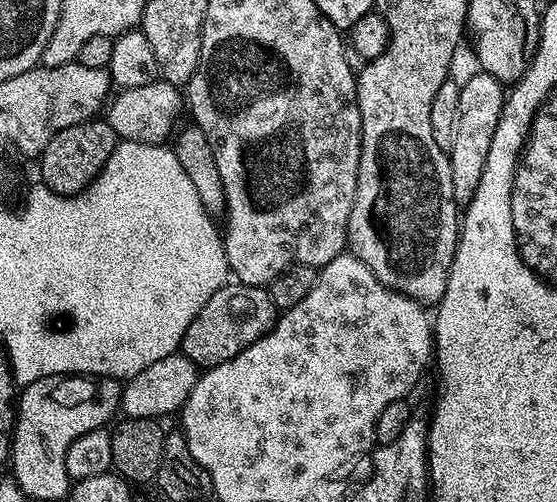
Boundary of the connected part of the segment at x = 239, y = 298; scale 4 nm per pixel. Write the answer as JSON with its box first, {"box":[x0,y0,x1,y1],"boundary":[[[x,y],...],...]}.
{"box":[180,283,275,365],"boundary":[[[227,283],[208,299],[208,303],[204,303],[196,319],[192,319],[188,331],[182,337],[180,352],[193,365],[219,365],[240,355],[240,351],[260,340],[269,329],[273,329],[275,320],[274,304],[263,286]]]}

